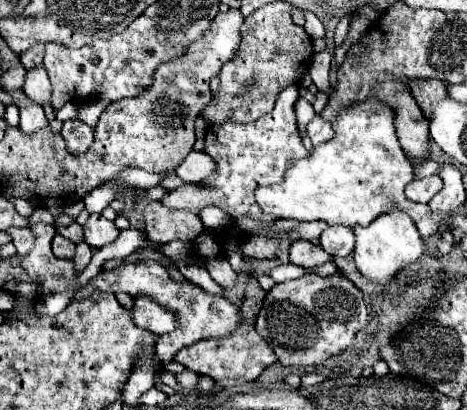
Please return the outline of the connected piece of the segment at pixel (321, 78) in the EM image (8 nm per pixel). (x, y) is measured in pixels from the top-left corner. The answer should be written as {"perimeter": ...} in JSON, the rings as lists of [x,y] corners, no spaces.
{"perimeter":[[[327,51],[314,53],[309,68],[309,75],[318,90],[326,92],[330,98],[332,88],[329,85],[329,71],[332,55]]]}

